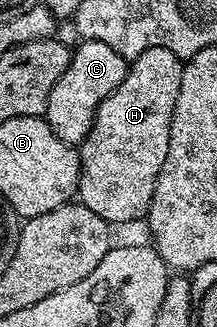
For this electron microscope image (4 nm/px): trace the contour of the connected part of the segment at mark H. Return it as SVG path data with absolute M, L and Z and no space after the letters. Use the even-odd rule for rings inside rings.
M146 48L146 52L142 52L138 57L131 59L126 76L122 80L122 84L118 84L118 88L114 88L114 92L110 92L110 96L106 96L106 100L102 100L102 104L98 108L98 112L94 116L94 124L90 128L90 132L86 136L86 140L80 143L78 153L80 156L80 185L78 187L78 202L96 213L106 223L115 224L115 222L136 222L145 217L150 208L150 200L154 196L154 184L158 180L158 176L162 172L162 164L166 160L166 152L170 148L170 124L174 116L174 104L178 104L178 92L182 88L182 72L184 71L184 62L175 54L170 52L170 48Z

